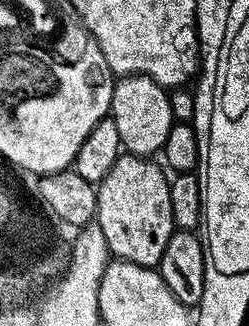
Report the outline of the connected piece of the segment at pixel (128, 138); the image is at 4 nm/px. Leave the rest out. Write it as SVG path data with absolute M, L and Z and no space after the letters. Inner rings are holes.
M122 76L114 83L109 111L115 126L119 126L121 146L128 155L153 158L164 149L167 134L175 122L169 95L149 76Z

